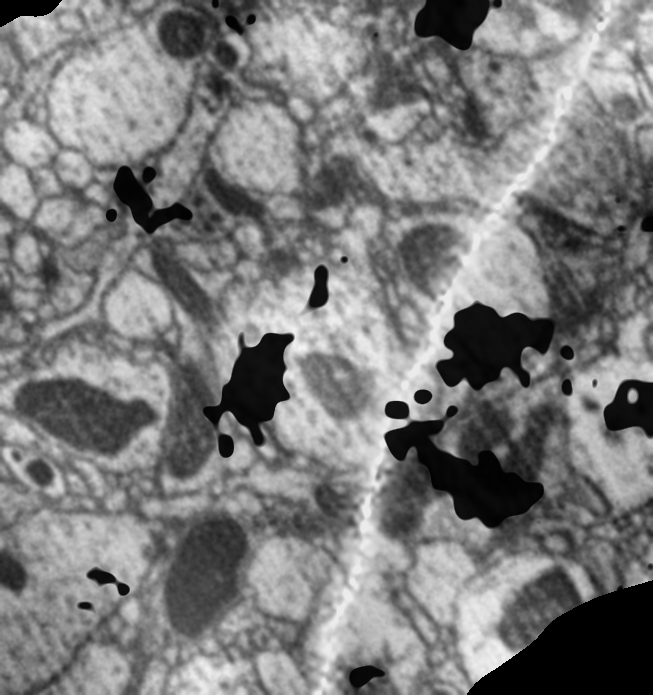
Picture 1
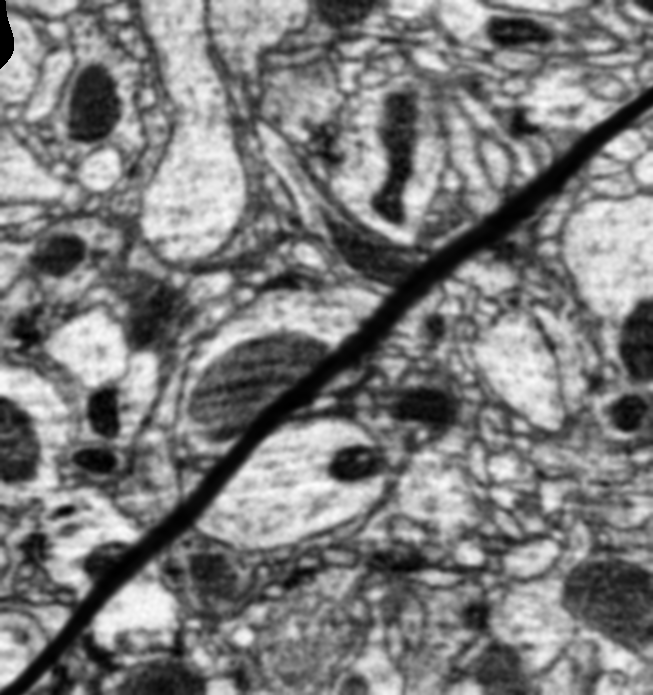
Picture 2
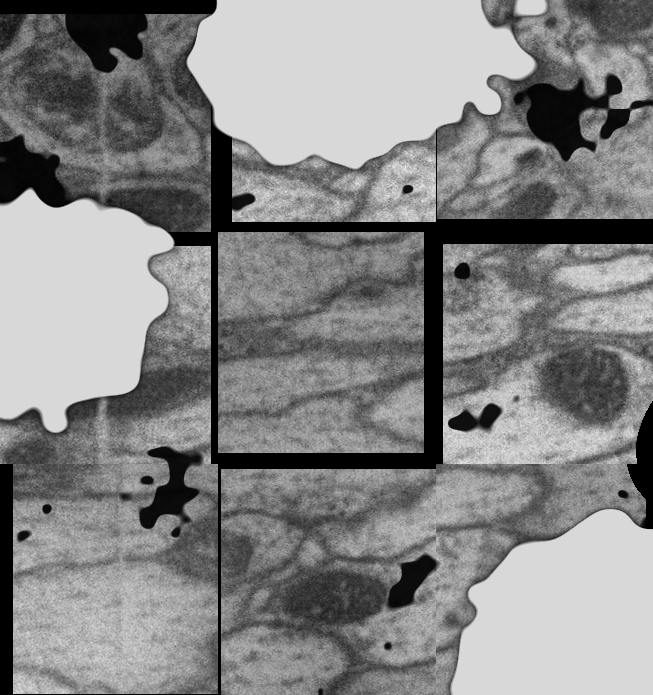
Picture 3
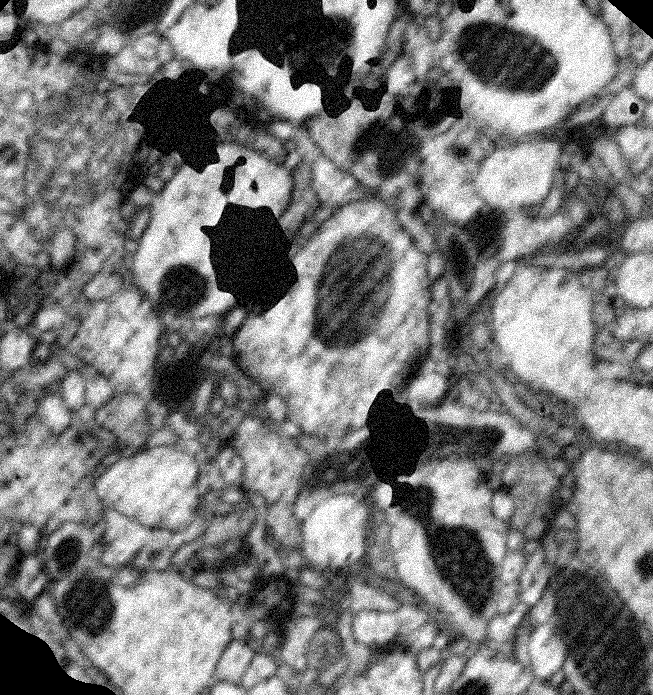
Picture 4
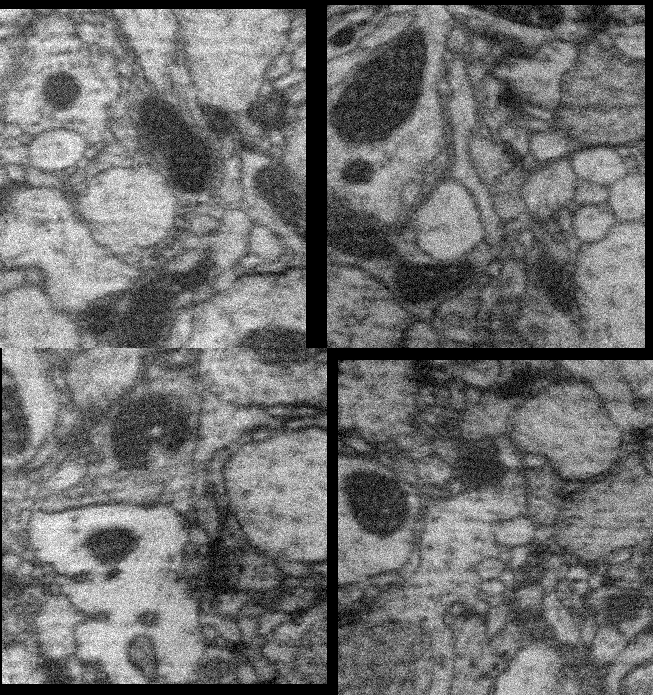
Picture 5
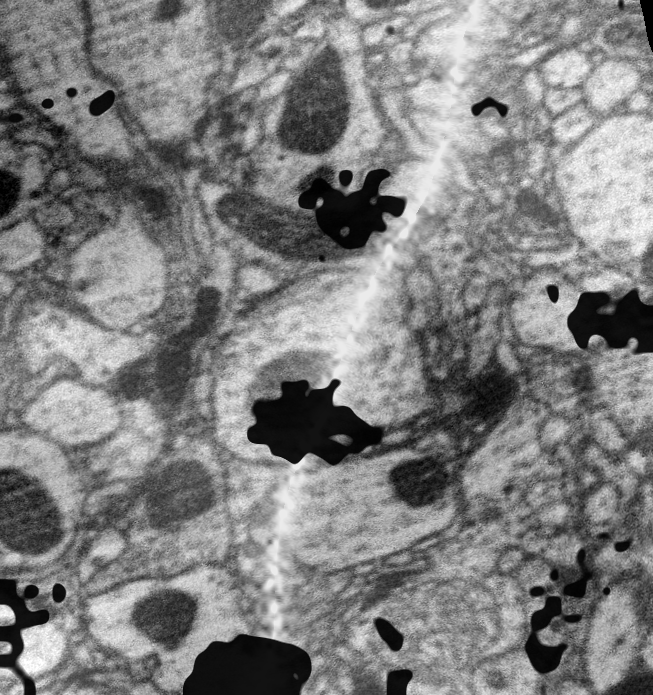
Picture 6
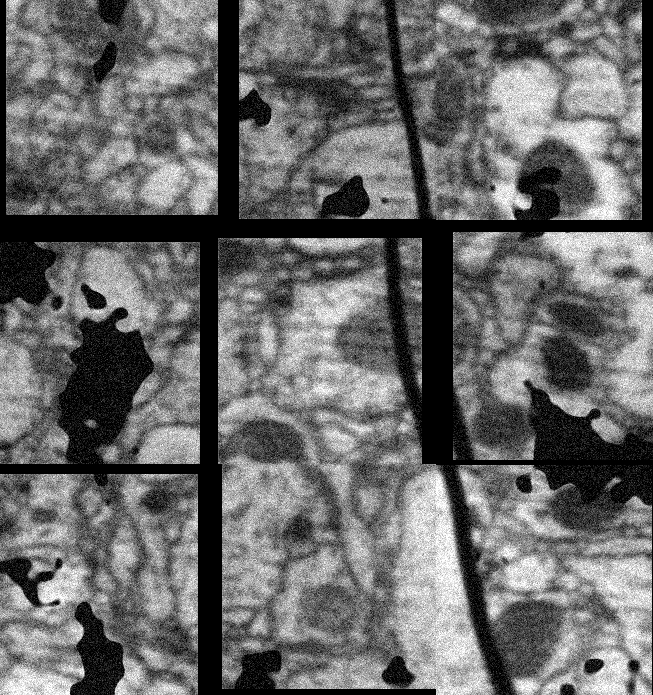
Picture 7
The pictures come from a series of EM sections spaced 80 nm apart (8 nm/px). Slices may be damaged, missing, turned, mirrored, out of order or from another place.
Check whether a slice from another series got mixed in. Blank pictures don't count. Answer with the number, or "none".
3

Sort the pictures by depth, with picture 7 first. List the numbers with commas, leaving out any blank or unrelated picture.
7, 2, 4, 6, 5, 1

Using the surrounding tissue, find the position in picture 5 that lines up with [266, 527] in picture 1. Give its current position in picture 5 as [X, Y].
[179, 219]

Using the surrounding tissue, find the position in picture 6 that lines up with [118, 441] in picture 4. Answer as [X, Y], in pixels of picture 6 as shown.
[561, 365]

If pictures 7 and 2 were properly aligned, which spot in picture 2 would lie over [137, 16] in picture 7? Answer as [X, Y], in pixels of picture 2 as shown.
[579, 604]

